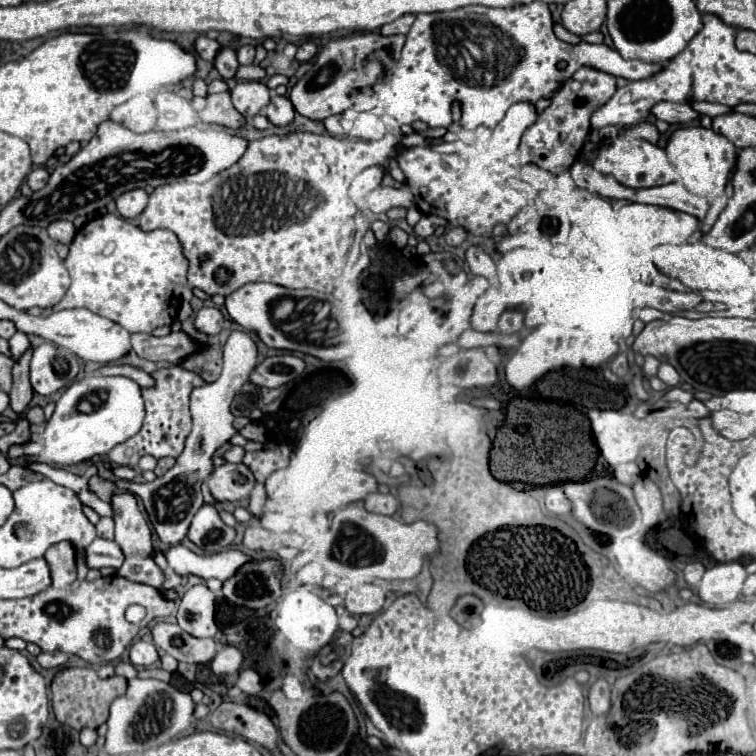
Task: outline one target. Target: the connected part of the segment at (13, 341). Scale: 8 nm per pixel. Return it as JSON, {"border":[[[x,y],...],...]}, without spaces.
{"border":[[[15,334],[9,338],[9,348],[11,348],[11,358],[17,360],[17,356],[21,356],[21,352],[25,352],[29,348],[29,340],[27,334]]]}

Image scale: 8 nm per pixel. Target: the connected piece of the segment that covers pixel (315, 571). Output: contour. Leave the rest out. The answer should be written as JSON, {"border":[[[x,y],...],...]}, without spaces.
{"border":[[[311,562],[297,572],[297,580],[303,584],[319,584],[323,576],[325,576],[325,570],[317,562]]]}

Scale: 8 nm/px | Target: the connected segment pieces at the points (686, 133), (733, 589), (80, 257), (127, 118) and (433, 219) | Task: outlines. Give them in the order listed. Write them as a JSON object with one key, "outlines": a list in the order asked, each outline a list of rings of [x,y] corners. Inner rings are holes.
{"outlines":[[[[703,126],[679,128],[671,134],[665,152],[669,156],[673,170],[677,172],[679,182],[689,192],[693,192],[697,196],[705,196],[705,198],[723,196],[731,170],[737,162],[737,148],[725,136],[721,136],[709,128],[703,128]]],[[[739,562],[715,564],[703,574],[697,594],[703,602],[723,606],[741,596],[741,586],[747,578],[745,568]]],[[[107,212],[81,226],[75,234],[69,254],[63,260],[71,276],[71,286],[63,300],[51,310],[69,306],[89,308],[133,332],[153,332],[159,326],[173,324],[181,304],[181,290],[187,282],[187,260],[181,242],[169,230],[157,228],[145,232],[129,220]]],[[[131,98],[111,112],[111,120],[123,124],[131,132],[143,134],[143,132],[151,132],[155,128],[157,110],[155,110],[153,100]]],[[[423,216],[423,218],[413,226],[413,230],[415,230],[417,236],[427,238],[427,236],[431,236],[431,234],[435,232],[435,228],[441,226],[441,224],[445,224],[445,220],[439,218],[439,216]]]]}

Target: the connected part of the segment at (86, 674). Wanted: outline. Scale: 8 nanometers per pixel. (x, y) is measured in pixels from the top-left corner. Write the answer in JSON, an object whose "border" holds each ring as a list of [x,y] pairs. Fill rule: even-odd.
{"border":[[[87,666],[87,668],[67,668],[63,672],[59,672],[53,678],[51,684],[51,692],[53,692],[53,712],[57,716],[59,722],[81,730],[85,726],[89,728],[99,728],[101,724],[107,722],[109,718],[109,704],[125,694],[127,688],[127,680],[123,676],[109,676],[109,678],[99,678],[95,668]]]}

